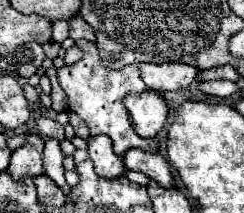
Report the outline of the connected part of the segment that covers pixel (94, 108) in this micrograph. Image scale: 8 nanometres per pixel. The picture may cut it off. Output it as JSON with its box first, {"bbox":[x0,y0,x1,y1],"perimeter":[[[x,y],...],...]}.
{"bbox":[58,40,158,156],"perimeter":[[[78,40],[76,46],[84,52],[82,60],[76,62],[76,64],[72,64],[72,66],[62,66],[58,70],[60,86],[62,86],[62,90],[68,96],[68,108],[72,112],[76,112],[88,124],[92,136],[98,136],[98,134],[110,136],[112,142],[114,142],[114,152],[118,156],[124,156],[132,148],[140,148],[144,152],[156,154],[158,152],[158,140],[156,138],[146,140],[146,138],[138,136],[134,132],[134,126],[132,126],[132,122],[128,118],[128,112],[126,112],[126,106],[124,106],[124,96],[148,90],[146,84],[140,78],[138,64],[124,66],[122,70],[110,70],[110,68],[104,68],[100,64],[98,48],[96,48],[94,42]]]}

